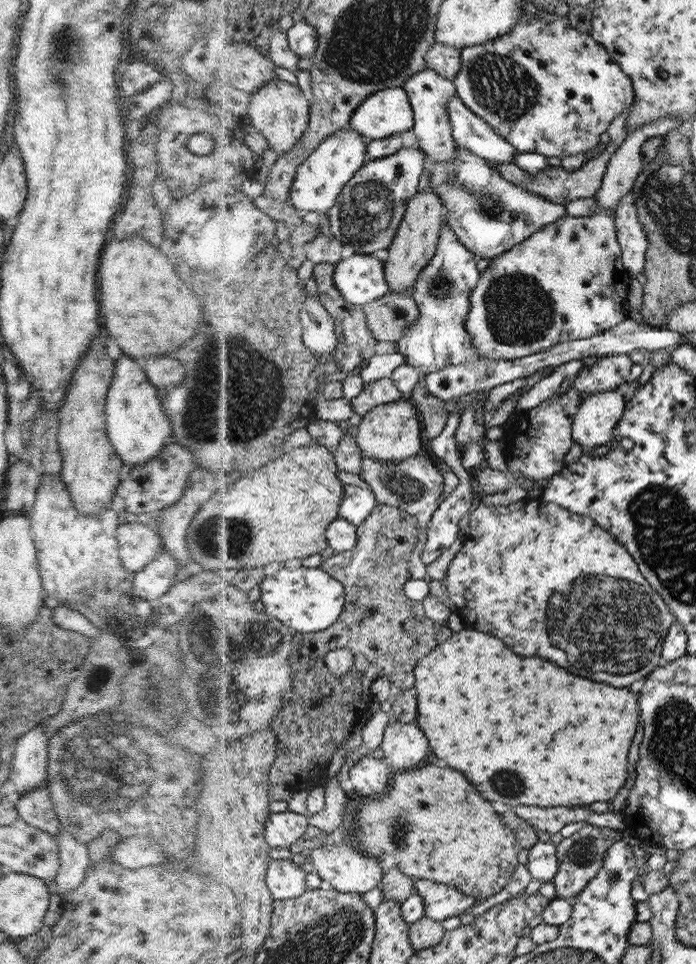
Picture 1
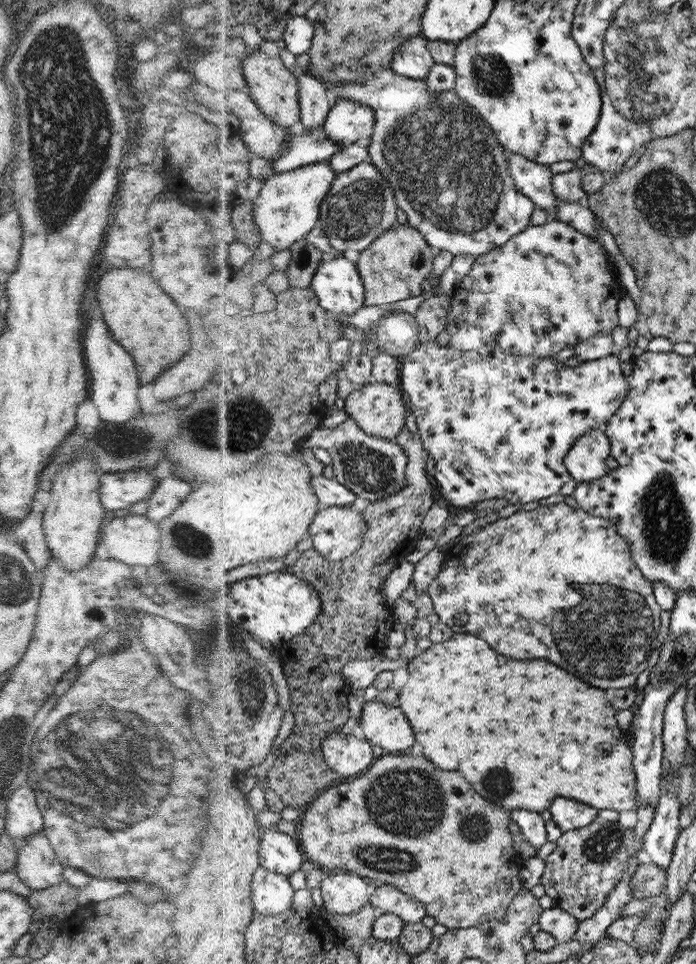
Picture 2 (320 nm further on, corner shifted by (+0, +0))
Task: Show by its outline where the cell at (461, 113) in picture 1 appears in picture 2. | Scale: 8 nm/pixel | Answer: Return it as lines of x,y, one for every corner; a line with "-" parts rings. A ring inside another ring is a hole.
506,151
510,174
522,192
533,199
537,208
544,209
550,220
556,220
556,198
552,194
552,171
547,165
532,162
520,154

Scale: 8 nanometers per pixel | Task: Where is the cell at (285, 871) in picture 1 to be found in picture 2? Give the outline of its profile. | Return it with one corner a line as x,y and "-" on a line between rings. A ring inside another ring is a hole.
263,866
257,870
253,880
253,899
257,912
272,916
287,912
294,906
294,894
296,894
296,890
290,884
290,876
287,876
287,874
278,874

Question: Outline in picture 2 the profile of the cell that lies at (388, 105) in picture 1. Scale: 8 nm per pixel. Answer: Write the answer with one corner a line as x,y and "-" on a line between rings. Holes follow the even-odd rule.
342,100
332,107
325,129
334,142
347,146
358,142
360,138
373,136
376,119
373,106
353,100

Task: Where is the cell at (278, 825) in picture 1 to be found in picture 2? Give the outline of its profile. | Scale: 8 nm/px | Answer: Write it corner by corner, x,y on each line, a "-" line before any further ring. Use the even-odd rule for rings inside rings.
274,826
266,829
261,848
261,866
292,876
294,872
302,870
302,864
308,860
300,840
278,831

